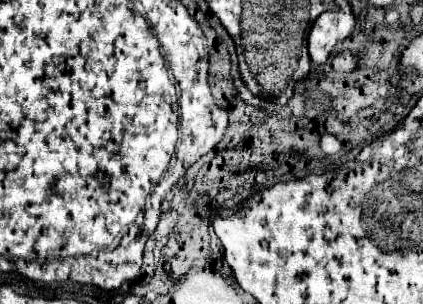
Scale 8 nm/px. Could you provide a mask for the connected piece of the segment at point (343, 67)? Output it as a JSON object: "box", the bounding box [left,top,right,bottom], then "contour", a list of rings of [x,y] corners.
{"box":[333,51,357,71],"contour":[[[341,51],[339,55],[333,57],[333,69],[335,71],[353,71],[355,67],[357,67],[357,59],[347,51]]]}

